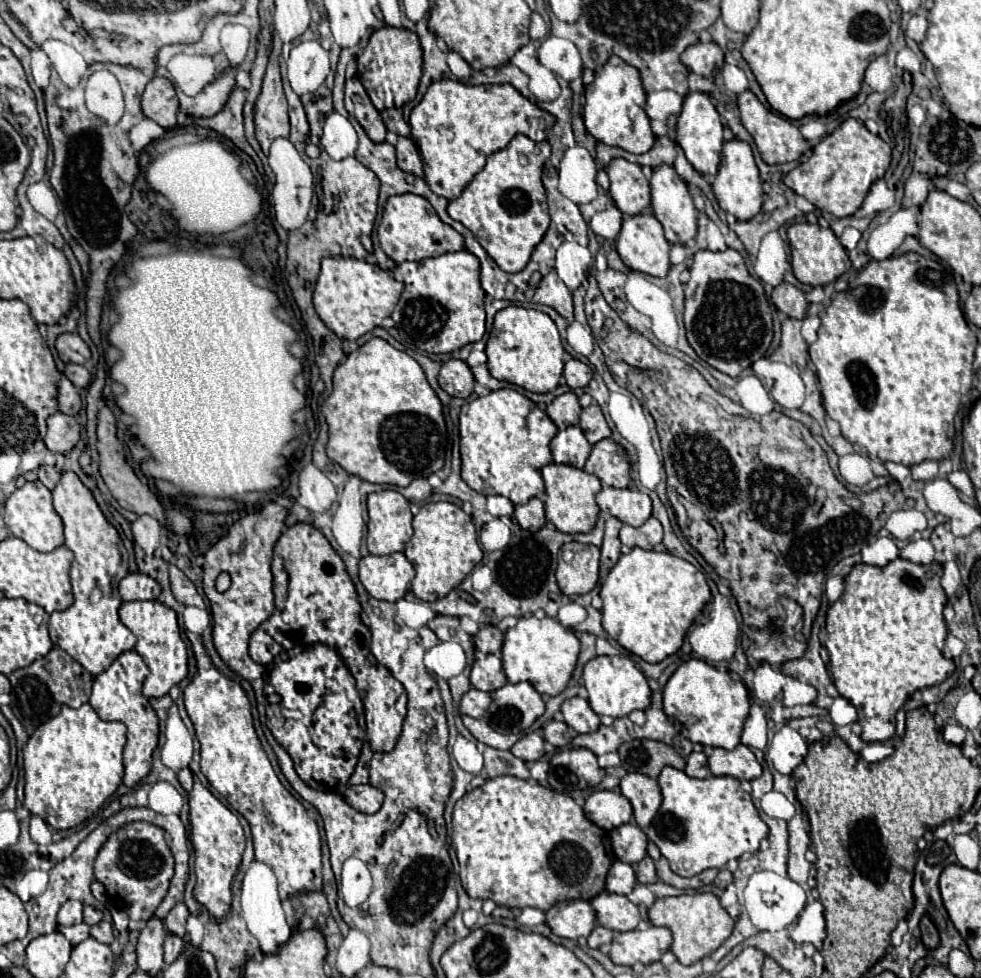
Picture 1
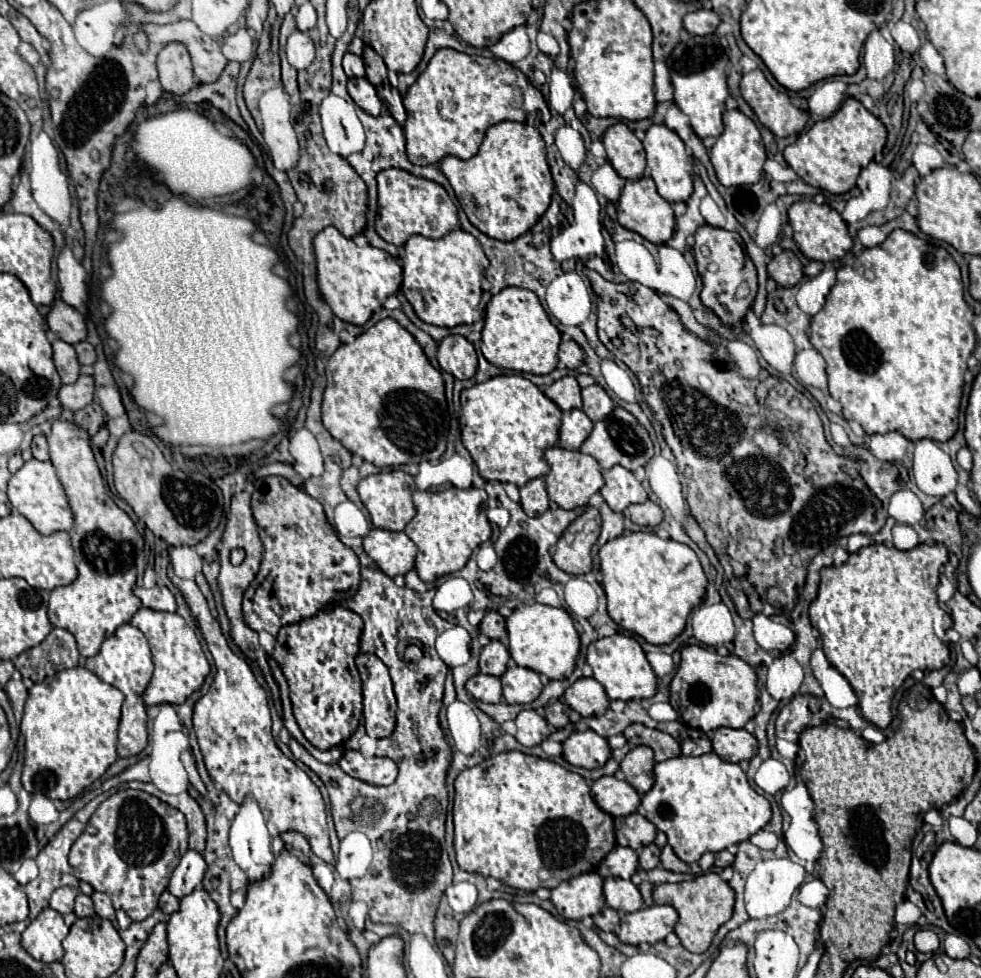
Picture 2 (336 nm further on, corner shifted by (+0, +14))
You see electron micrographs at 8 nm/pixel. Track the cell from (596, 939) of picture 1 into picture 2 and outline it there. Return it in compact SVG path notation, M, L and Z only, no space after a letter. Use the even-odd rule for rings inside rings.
M604 907L600 913L594 915L594 923L596 923L596 927L600 927L602 931L616 931L616 925L620 923L618 911L614 911L612 907Z

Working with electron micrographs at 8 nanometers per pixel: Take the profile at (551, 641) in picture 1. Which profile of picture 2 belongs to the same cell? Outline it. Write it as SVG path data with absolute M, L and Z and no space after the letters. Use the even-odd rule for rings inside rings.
M522 603L506 619L506 627L510 637L508 651L516 665L542 673L548 679L566 679L572 675L580 653L580 639L568 611L540 603Z

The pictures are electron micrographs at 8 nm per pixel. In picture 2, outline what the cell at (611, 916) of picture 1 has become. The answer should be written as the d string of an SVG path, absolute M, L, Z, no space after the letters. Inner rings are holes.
M620 877L604 879L604 897L608 907L624 913L632 913L644 905L638 887L632 881L624 881Z

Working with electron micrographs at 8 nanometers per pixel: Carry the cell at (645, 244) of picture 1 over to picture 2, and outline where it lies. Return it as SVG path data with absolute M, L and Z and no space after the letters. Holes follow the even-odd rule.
M640 177L636 181L626 181L622 195L618 199L618 223L630 231L640 233L644 239L662 245L666 241L670 241L672 233L674 233L674 211L672 205L662 199L656 191L656 185L650 177Z

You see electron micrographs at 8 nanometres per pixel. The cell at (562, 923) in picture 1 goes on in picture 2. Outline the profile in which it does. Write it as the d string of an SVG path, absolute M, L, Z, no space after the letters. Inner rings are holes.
M590 871L562 881L552 889L550 901L556 905L564 919L580 921L586 915L596 915L606 905L602 893L602 877L596 871Z

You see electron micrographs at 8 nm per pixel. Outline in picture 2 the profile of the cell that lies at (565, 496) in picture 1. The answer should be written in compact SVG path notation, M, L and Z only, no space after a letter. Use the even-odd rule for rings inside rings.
M562 447L546 449L546 461L550 465L550 473L546 475L546 491L552 501L556 501L562 509L576 509L584 507L588 499L598 493L604 485L604 477L600 473L600 465L594 457L584 455L580 451L568 451Z

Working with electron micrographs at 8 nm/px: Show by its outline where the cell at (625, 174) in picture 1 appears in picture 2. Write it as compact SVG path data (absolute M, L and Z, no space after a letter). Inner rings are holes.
M610 125L602 135L608 161L624 179L640 179L646 169L644 147L640 139L624 125Z

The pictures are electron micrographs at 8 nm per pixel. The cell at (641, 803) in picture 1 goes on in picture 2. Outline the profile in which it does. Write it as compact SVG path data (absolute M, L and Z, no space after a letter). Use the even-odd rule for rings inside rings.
M646 745L632 747L626 757L620 763L620 769L626 777L626 781L640 793L648 793L650 787L654 785L654 759L652 759L652 749Z

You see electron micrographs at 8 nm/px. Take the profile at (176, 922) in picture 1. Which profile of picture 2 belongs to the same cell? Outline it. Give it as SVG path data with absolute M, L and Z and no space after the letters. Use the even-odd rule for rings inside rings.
M188 849L170 877L168 891L180 899L180 897L192 893L202 883L204 873L206 873L206 861L204 861L202 853Z

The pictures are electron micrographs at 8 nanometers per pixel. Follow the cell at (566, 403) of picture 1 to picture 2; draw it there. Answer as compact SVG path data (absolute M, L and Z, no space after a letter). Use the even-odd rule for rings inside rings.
M572 375L554 381L550 387L544 389L544 395L546 395L548 399L552 399L562 411L580 409L580 407L582 407L580 385L578 385L576 377L572 377Z

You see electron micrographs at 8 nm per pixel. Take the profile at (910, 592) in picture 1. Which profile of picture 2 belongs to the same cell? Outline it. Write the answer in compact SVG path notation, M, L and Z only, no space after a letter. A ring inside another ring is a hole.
M922 543L910 551L898 551L886 545L868 545L852 553L842 567L824 567L820 571L818 595L808 610L810 622L820 633L826 659L852 685L864 719L880 729L886 729L890 725L892 697L912 671L942 669L950 661L950 651L940 641L948 628L948 615L940 608L936 597L940 567L946 561L948 549L942 543Z

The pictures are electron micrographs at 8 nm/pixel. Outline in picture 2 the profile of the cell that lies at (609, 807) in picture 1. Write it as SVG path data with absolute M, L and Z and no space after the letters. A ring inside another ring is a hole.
M600 777L598 781L594 781L592 795L596 803L612 817L626 817L640 805L640 795L636 793L636 789L616 777Z

